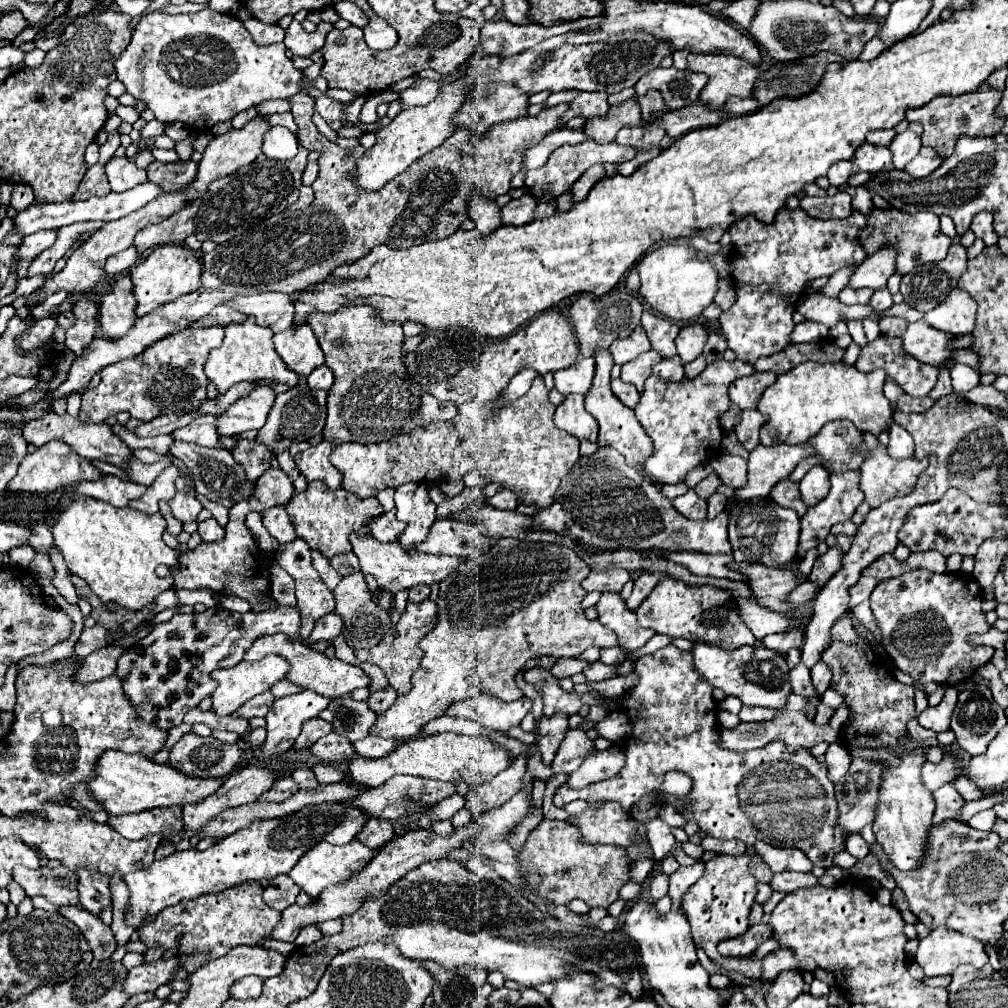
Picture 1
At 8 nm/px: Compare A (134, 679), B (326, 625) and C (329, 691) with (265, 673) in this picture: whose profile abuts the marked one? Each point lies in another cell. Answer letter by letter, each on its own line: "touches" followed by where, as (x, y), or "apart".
A: touches (218, 669)
B: apart
C: touches (272, 653)

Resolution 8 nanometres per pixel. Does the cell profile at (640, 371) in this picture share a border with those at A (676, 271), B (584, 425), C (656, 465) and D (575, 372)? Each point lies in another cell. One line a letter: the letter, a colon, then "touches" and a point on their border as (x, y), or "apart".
A: apart
B: apart
C: touches (644, 384)
D: apart

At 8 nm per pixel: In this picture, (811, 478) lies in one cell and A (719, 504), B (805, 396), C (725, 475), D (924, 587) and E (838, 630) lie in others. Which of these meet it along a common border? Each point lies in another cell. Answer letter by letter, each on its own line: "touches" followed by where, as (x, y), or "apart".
A: apart
B: apart
C: apart
D: apart
E: apart

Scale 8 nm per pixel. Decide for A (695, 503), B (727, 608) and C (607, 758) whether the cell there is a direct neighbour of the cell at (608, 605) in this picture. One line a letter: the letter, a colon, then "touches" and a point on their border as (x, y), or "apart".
A: apart
B: touches (642, 625)
C: apart

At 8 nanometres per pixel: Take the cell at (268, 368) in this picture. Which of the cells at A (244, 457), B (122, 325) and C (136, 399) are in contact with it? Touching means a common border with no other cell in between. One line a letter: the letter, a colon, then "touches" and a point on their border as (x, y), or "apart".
A: apart
B: apart
C: touches (210, 351)

